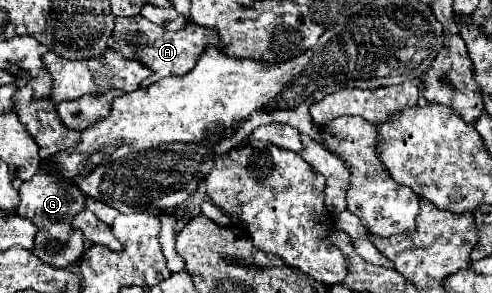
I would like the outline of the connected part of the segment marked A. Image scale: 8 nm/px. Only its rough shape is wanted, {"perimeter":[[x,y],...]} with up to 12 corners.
{"perimeter":[[115,18],[113,48],[153,70],[141,86],[195,68],[217,30],[169,32]]}

